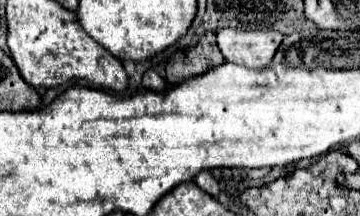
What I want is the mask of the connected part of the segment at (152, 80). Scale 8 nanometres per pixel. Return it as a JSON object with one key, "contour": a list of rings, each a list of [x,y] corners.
{"contour":[[[148,69],[148,71],[144,73],[142,85],[144,85],[146,89],[150,89],[150,91],[156,91],[156,93],[162,93],[162,91],[166,89],[166,81],[164,81],[156,71],[152,71],[152,69]]]}

